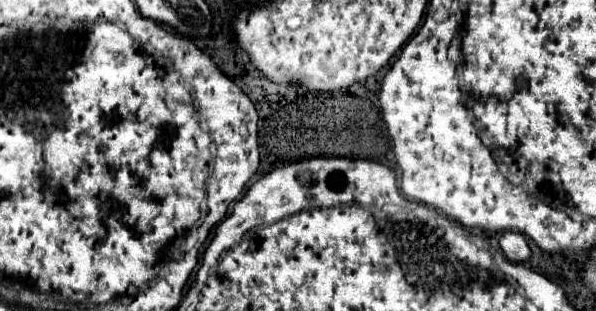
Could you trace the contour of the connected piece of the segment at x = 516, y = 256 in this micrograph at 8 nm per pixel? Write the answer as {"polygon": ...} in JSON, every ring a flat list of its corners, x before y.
{"polygon":[[504,233,500,239,500,247,502,247,504,255,514,263,522,263,522,261,530,259,530,255,532,255,526,239,520,233]]}

